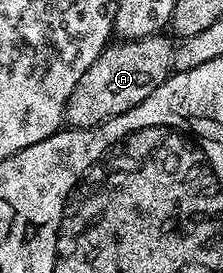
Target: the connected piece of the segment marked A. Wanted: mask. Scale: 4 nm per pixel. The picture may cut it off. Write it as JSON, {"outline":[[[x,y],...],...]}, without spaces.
{"outline":[[[160,33],[108,45],[101,57],[97,57],[97,61],[85,69],[81,81],[77,81],[77,89],[73,89],[67,102],[66,126],[71,129],[99,127],[113,117],[121,117],[121,113],[129,113],[129,109],[141,105],[141,101],[145,101],[145,97],[149,97],[149,93],[153,93],[153,89],[161,86],[172,74],[175,47],[165,36]]]}

